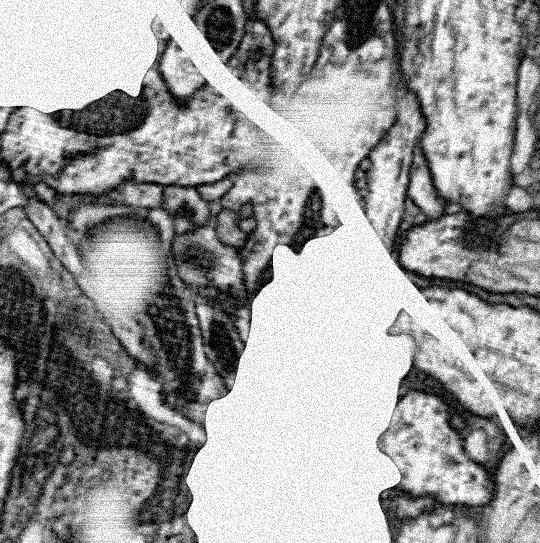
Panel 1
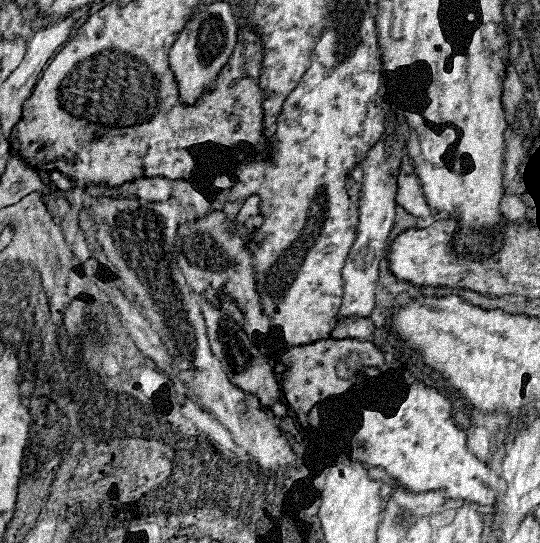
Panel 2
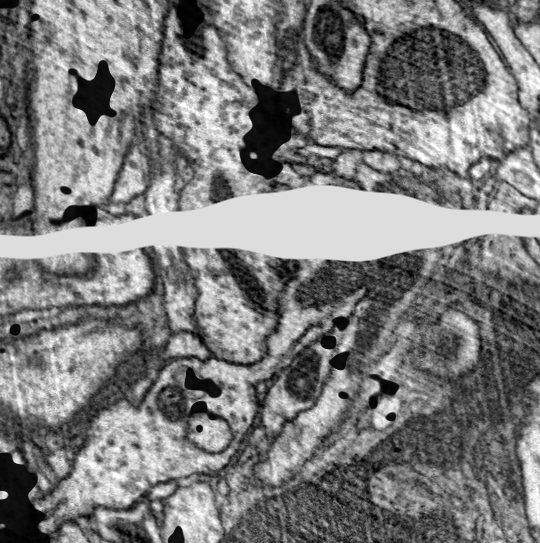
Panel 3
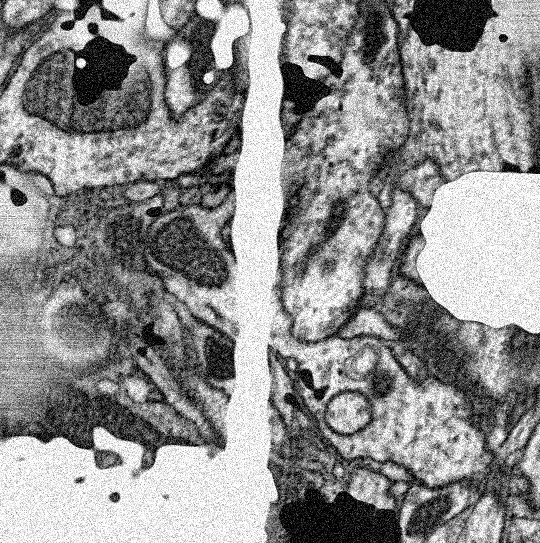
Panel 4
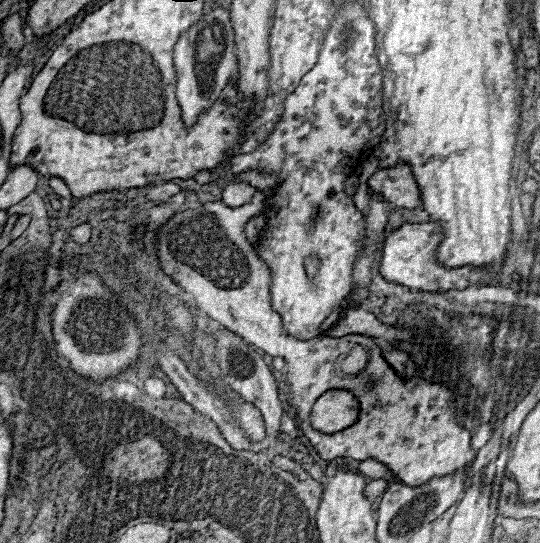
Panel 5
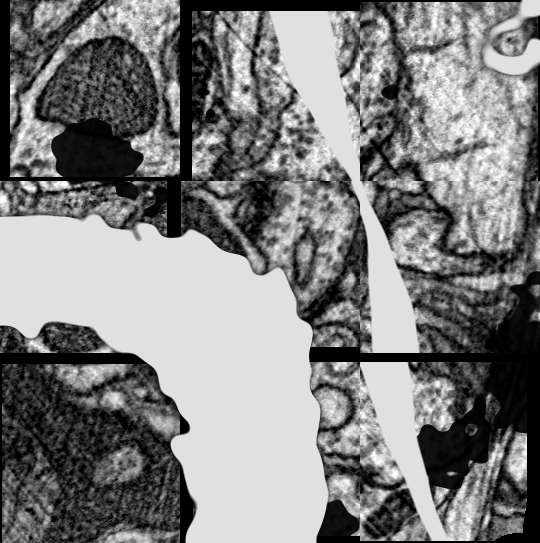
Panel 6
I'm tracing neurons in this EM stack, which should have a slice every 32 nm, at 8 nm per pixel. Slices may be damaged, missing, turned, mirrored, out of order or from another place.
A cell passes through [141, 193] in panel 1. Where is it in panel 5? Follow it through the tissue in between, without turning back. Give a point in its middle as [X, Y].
[162, 193]

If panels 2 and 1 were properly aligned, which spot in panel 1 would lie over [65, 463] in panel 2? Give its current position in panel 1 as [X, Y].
[50, 476]

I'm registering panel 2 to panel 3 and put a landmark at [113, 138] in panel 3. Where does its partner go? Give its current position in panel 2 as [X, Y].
[426, 151]

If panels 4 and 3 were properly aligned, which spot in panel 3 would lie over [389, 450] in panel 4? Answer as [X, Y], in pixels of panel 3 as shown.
[170, 466]

